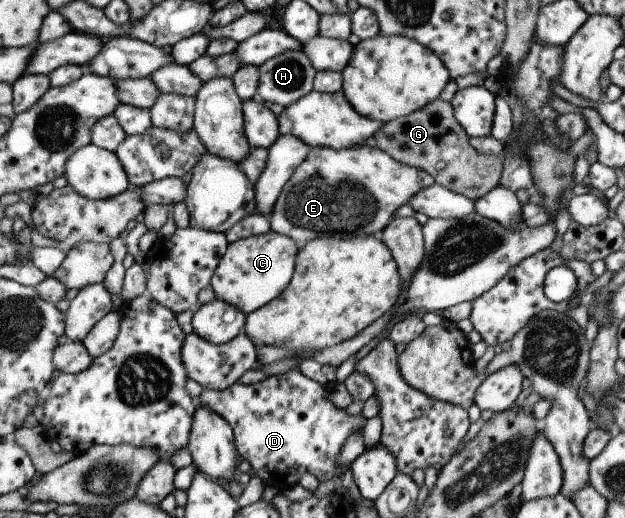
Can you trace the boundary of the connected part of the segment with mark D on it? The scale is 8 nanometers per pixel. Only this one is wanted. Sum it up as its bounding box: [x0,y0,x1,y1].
[195,369,366,494]

